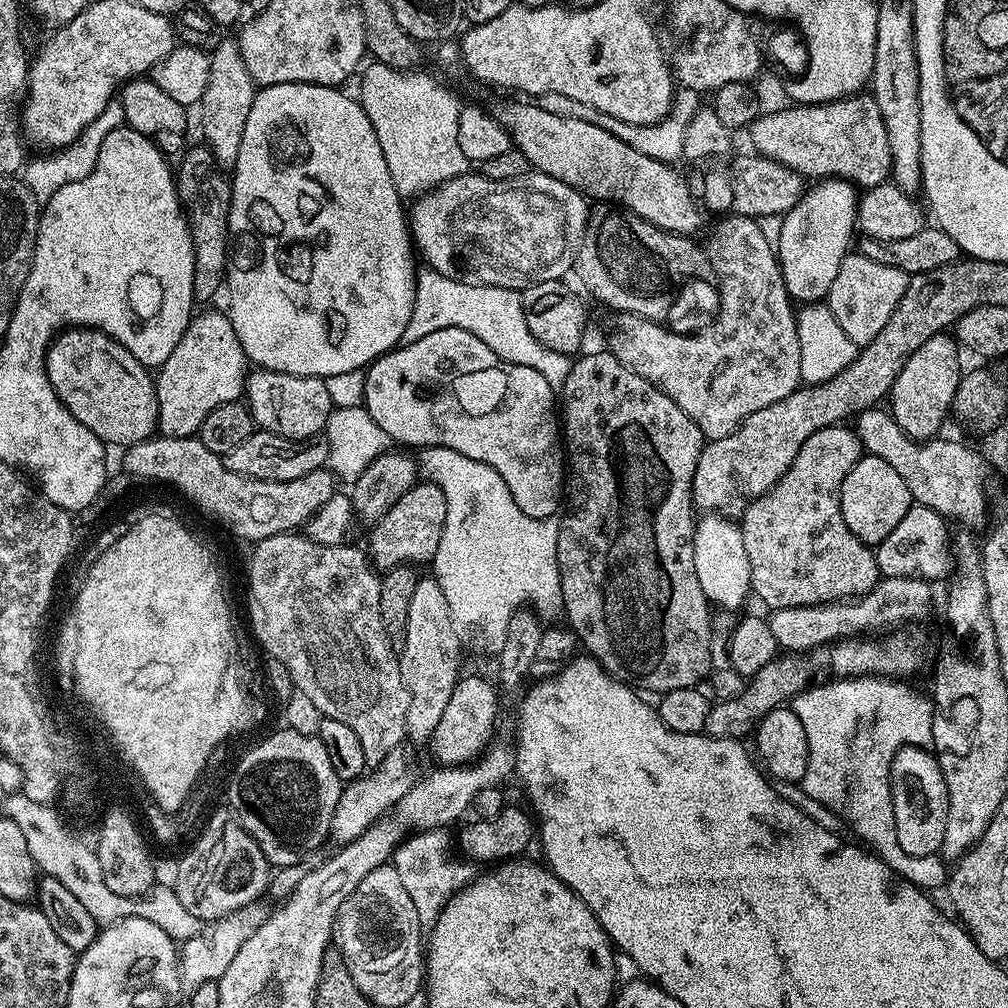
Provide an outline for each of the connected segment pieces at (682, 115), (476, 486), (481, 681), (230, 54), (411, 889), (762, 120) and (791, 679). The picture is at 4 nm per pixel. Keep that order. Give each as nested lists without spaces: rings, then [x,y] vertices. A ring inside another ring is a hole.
[[[680,88],[672,97],[672,108],[666,114],[666,118],[662,118],[659,124],[647,124],[646,126],[634,126],[630,122],[610,118],[610,114],[606,114],[602,110],[594,110],[594,106],[586,106],[586,102],[577,102],[575,98],[566,98],[566,94],[554,94],[553,92],[542,94],[535,97],[534,103],[542,106],[542,110],[546,110],[550,114],[562,114],[566,118],[582,118],[582,122],[594,122],[594,126],[602,126],[602,130],[614,134],[614,138],[622,138],[622,142],[634,146],[634,150],[638,150],[650,158],[676,162],[676,159],[679,161],[683,157],[686,126],[690,126],[690,118],[702,107],[702,96],[701,93],[689,88]]]
[[[419,449],[418,472],[427,483],[438,486],[446,498],[446,524],[442,526],[442,538],[438,538],[438,550],[430,561],[430,567],[438,586],[442,586],[442,594],[446,594],[450,618],[460,633],[461,645],[468,647],[469,644],[476,652],[495,653],[504,644],[510,618],[525,606],[540,618],[559,617],[564,611],[558,570],[559,519],[527,517],[511,498],[510,490],[497,470],[457,450]]]
[[[468,674],[461,675],[460,679],[456,681],[454,694],[450,694],[450,702],[446,706],[446,711],[442,713],[438,726],[434,726],[434,730],[426,743],[427,750],[432,751],[433,758],[437,760],[435,763],[439,767],[456,768],[460,764],[475,761],[480,753],[488,747],[493,739],[492,731],[496,728],[496,711],[500,708],[501,696],[497,685],[493,681],[492,684],[484,676],[468,676]]]
[[[221,39],[220,44],[210,52],[210,82],[206,82],[206,94],[200,100],[200,128],[204,131],[203,143],[212,151],[212,158],[221,169],[236,167],[238,146],[242,146],[242,130],[246,130],[246,118],[258,85],[253,82],[250,70],[240,52],[239,39]]]
[[[444,830],[416,832],[409,835],[396,851],[392,853],[391,865],[398,870],[398,878],[402,878],[402,886],[406,886],[406,894],[414,901],[414,910],[418,910],[418,922],[422,926],[435,924],[440,911],[448,905],[448,899],[461,892],[474,879],[473,865],[467,859],[452,853],[454,840]]]
[[[870,94],[844,96],[825,104],[796,104],[788,107],[792,108],[780,108],[777,112],[765,111],[750,125],[752,144],[757,148],[753,149],[763,159],[778,162],[805,178],[816,176],[812,178],[847,180],[849,184],[864,190],[883,184],[891,177],[892,155],[886,122],[882,122],[882,110],[878,110],[878,102]]]
[[[792,654],[785,655],[783,658],[777,658],[762,666],[762,670],[758,670],[758,674],[745,683],[744,689],[737,697],[713,703],[710,718],[706,718],[704,732],[714,738],[740,740],[747,732],[749,735],[753,731],[754,726],[759,724],[760,719],[771,708],[781,707],[785,701],[805,687],[806,680],[800,673],[799,662],[796,661],[799,659]]]

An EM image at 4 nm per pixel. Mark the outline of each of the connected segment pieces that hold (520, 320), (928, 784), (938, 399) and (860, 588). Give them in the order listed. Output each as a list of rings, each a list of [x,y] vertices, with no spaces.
[[[431,270],[421,271],[416,278],[414,310],[410,314],[410,322],[406,322],[406,330],[402,330],[400,344],[416,342],[442,327],[470,331],[482,342],[486,342],[498,358],[538,370],[555,390],[563,389],[572,369],[571,355],[542,346],[542,342],[538,342],[538,338],[530,334],[530,326],[526,326],[526,314],[522,314],[522,302],[517,289],[474,284]]]
[[[905,746],[892,759],[892,801],[894,802],[894,826],[898,826],[898,842],[906,854],[934,856],[940,852],[946,838],[946,818],[950,810],[950,798],[946,786],[945,769],[940,769],[941,761],[928,748]]]
[[[941,334],[930,338],[927,342],[922,342],[922,346],[918,346],[918,350],[914,350],[910,358],[906,358],[906,366],[902,366],[890,393],[890,401],[892,400],[890,411],[892,417],[898,422],[898,426],[902,426],[902,430],[911,440],[923,442],[933,439],[939,433],[936,431],[943,426],[944,419],[947,416],[949,419],[954,390],[958,390],[958,382],[962,375],[960,355],[962,355],[962,349],[955,339],[951,335]]]
[[[838,423],[810,434],[810,438],[802,442],[802,450],[798,450],[790,470],[782,474],[780,481],[767,494],[751,500],[748,509],[739,517],[742,546],[746,546],[746,558],[750,558],[751,591],[765,604],[765,609],[851,600],[865,596],[882,578],[875,551],[850,534],[850,526],[846,526],[846,518],[842,518],[842,482],[846,482],[846,474],[850,474],[862,455],[855,431],[844,427],[848,426]]]

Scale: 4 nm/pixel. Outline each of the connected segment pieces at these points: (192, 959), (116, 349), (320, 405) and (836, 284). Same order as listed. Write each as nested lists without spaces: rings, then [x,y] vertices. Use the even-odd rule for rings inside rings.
[[[260,902],[247,904],[242,910],[231,912],[220,920],[205,923],[200,933],[179,945],[181,993],[191,994],[198,990],[198,986],[202,986],[202,982],[220,981],[222,974],[226,974],[226,966],[234,962],[234,954],[238,954],[242,944],[262,926],[266,917],[262,905]]]
[[[69,326],[52,337],[52,342],[43,353],[43,357],[50,386],[62,402],[62,406],[68,408],[70,414],[78,418],[78,422],[86,426],[86,430],[90,430],[98,439],[104,441],[105,445],[127,446],[153,439],[158,422],[158,398],[154,376],[138,362],[138,358],[134,358],[134,354],[130,354],[130,350],[126,350],[126,346],[94,328]]]
[[[267,370],[252,371],[246,376],[246,403],[253,425],[259,431],[291,440],[309,440],[323,433],[328,415],[334,407],[334,397],[326,390],[321,377],[291,376],[285,372]]]
[[[852,250],[842,258],[842,266],[838,266],[838,275],[830,286],[826,303],[834,318],[838,318],[838,326],[842,326],[846,338],[857,346],[863,346],[878,338],[878,330],[890,322],[894,306],[898,306],[902,294],[906,294],[909,279],[907,272],[874,262],[874,258],[865,256],[859,250]]]

